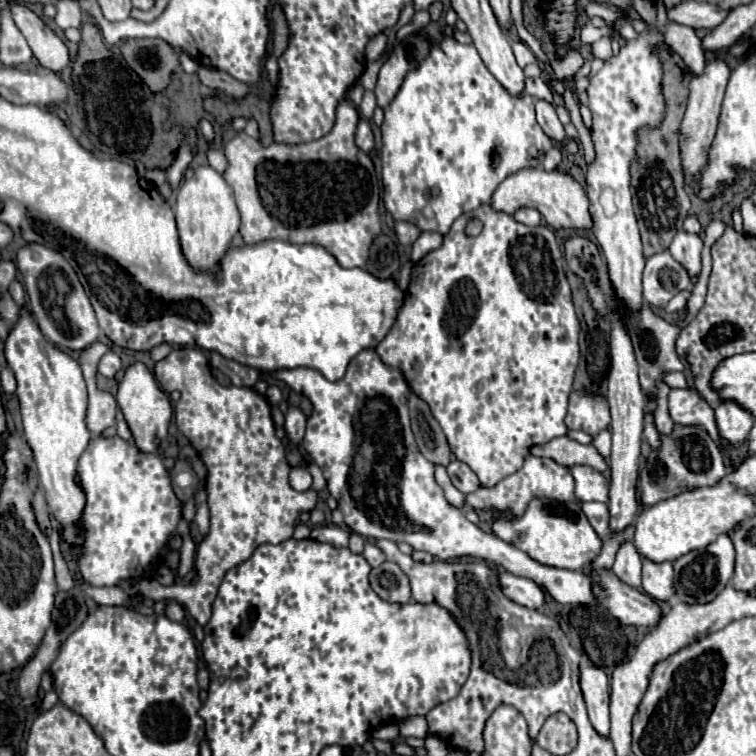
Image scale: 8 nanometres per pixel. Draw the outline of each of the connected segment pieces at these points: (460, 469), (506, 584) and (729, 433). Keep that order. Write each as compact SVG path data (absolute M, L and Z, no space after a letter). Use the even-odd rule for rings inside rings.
M452 461L448 467L448 475L452 479L452 485L456 489L460 489L462 493L474 493L480 487L480 481L476 477L476 473L462 461Z
M506 571L498 573L498 581L500 581L502 593L514 603L530 607L530 609L540 609L544 605L544 591L534 581L506 573Z
M732 401L720 403L714 415L716 415L716 425L718 425L718 435L730 447L742 445L742 441L748 437L754 425L754 417L750 417L750 413L746 413L742 407L734 405Z

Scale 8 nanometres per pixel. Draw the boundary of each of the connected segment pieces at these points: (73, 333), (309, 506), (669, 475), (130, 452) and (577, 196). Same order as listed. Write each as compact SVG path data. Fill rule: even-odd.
M28 243L16 255L16 267L24 277L28 307L34 313L42 333L60 349L82 351L94 341L98 341L100 327L90 299L84 293L82 283L78 281L72 265L66 257L46 245ZM66 295L66 297L64 297Z
M180 347L172 349L168 357L154 363L154 377L162 383L166 393L180 391L180 401L176 403L176 427L188 437L202 463L208 469L206 489L208 489L208 507L210 507L210 529L198 545L194 569L196 579L190 585L163 586L154 578L142 578L139 581L139 591L143 597L159 601L174 599L178 601L200 625L206 625L212 613L212 603L218 593L218 587L228 569L246 561L254 549L262 543L282 543L292 537L296 519L302 511L312 511L318 499L318 493L300 493L294 491L288 483L290 465L286 465L284 445L274 433L274 423L270 415L268 401L258 395L250 387L222 387L210 373L208 359L200 349Z
M674 425L670 435L660 435L660 447L650 449L642 469L640 469L640 491L642 505L654 505L658 501L670 499L686 489L696 489L704 485L714 485L726 475L726 467L720 455L720 447L710 439L706 429L700 425Z
M118 435L108 439L98 437L90 441L78 461L76 483L86 495L86 505L78 519L78 523L82 525L82 547L78 567L84 581L92 587L112 587L120 579L150 577L152 561L162 553L170 531L176 529L178 519L182 515L180 503L172 493L170 475L164 469L162 459L154 455L142 455L134 445L126 443Z
M522 169L506 177L492 197L492 205L498 211L514 213L520 207L534 207L554 229L580 229L592 233L592 217L588 211L588 195L584 187L568 173L544 171L544 169Z

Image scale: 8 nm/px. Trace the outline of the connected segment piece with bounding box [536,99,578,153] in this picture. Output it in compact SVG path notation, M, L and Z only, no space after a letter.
M542 99L536 101L536 121L538 121L538 125L544 129L544 133L546 133L550 139L562 143L568 153L576 153L576 151L578 151L578 145L576 145L572 139L566 137L564 127L562 127L562 123L558 121L552 103L542 101Z

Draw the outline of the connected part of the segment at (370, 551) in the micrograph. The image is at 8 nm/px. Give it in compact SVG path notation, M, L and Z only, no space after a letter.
M366 541L364 545L364 559L370 563L370 567L378 567L386 561L386 555L372 543L372 541Z

